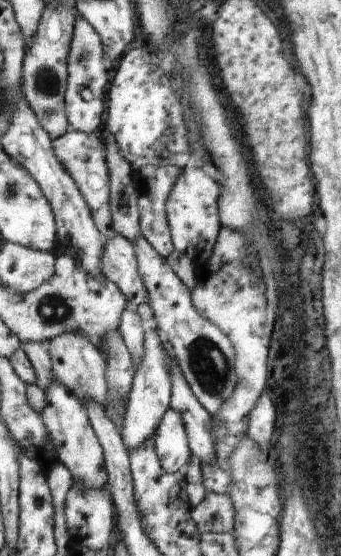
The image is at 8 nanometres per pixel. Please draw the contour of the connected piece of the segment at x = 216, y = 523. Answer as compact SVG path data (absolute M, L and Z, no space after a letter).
M209 492L191 509L191 515L200 533L225 533L233 530L235 510L228 494Z

